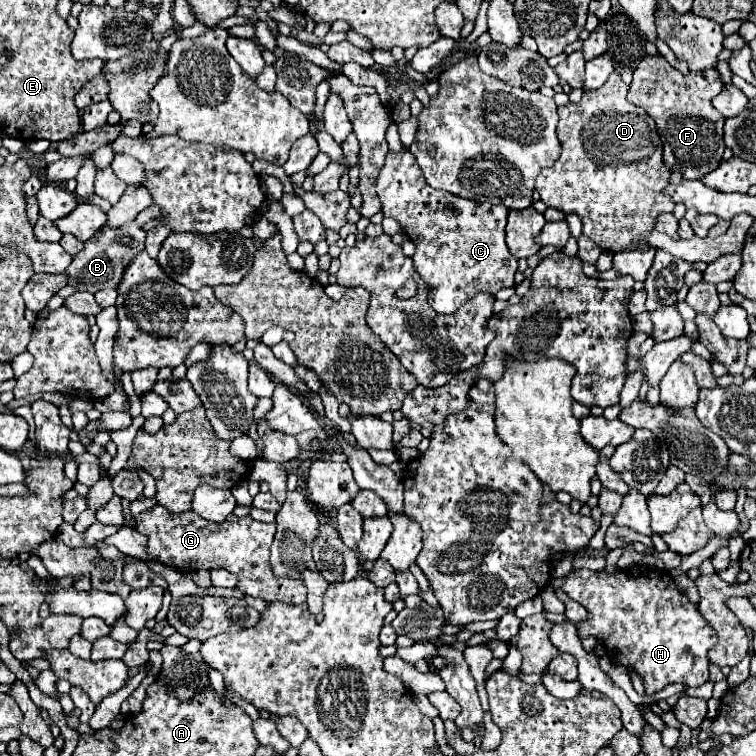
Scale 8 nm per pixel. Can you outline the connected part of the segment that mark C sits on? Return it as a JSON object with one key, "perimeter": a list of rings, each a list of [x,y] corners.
{"perimeter":[[[409,149],[389,151],[385,165],[377,177],[377,195],[383,203],[383,215],[393,217],[399,221],[401,229],[407,233],[411,241],[415,241],[417,251],[413,255],[415,271],[429,287],[429,305],[439,313],[455,313],[461,305],[465,305],[475,293],[489,293],[495,295],[503,287],[513,287],[513,275],[517,271],[517,259],[511,257],[507,243],[505,243],[505,225],[509,209],[499,203],[475,203],[451,193],[435,191],[427,185],[423,171],[419,169],[415,155]]]}

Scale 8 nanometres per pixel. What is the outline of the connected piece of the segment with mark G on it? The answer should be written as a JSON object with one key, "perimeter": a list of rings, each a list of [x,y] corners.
{"perimeter":[[[157,505],[151,511],[139,513],[137,531],[149,537],[149,549],[155,557],[175,569],[211,571],[213,567],[227,569],[239,577],[239,589],[245,595],[261,597],[265,601],[283,601],[287,605],[305,603],[307,589],[301,579],[275,577],[269,563],[269,549],[275,537],[275,523],[261,523],[247,517],[229,517],[225,523],[211,523],[197,517],[193,511],[173,515],[165,507]]]}

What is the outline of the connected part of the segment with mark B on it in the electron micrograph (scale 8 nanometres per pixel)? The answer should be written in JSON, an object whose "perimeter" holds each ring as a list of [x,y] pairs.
{"perimeter":[[[127,223],[119,229],[103,227],[95,237],[85,241],[85,249],[77,253],[67,267],[69,285],[73,285],[77,291],[87,293],[97,293],[101,289],[117,289],[123,277],[123,269],[127,269],[127,265],[131,263],[131,257],[137,257],[139,251],[145,249],[145,237],[147,231],[137,223]]]}

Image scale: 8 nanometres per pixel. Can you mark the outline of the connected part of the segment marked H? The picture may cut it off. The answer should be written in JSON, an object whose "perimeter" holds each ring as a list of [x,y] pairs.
{"perimeter":[[[631,567],[631,569],[623,569],[623,571],[617,571],[613,575],[609,573],[595,573],[595,571],[587,571],[587,569],[577,569],[577,571],[571,571],[567,573],[561,589],[577,603],[581,603],[585,609],[587,609],[587,619],[581,621],[577,625],[577,633],[579,633],[579,639],[585,639],[585,637],[595,637],[603,643],[605,651],[607,651],[607,657],[615,663],[621,663],[625,665],[627,669],[635,669],[641,677],[643,677],[643,683],[645,683],[645,693],[647,695],[653,695],[657,691],[661,691],[663,687],[667,687],[669,683],[681,683],[681,685],[687,685],[687,687],[701,687],[707,679],[709,679],[709,661],[707,661],[707,651],[717,643],[717,637],[715,637],[715,629],[705,621],[705,617],[699,613],[699,607],[695,603],[691,603],[675,585],[675,581],[671,579],[669,573],[659,573],[655,569],[647,569],[647,567]]]}

